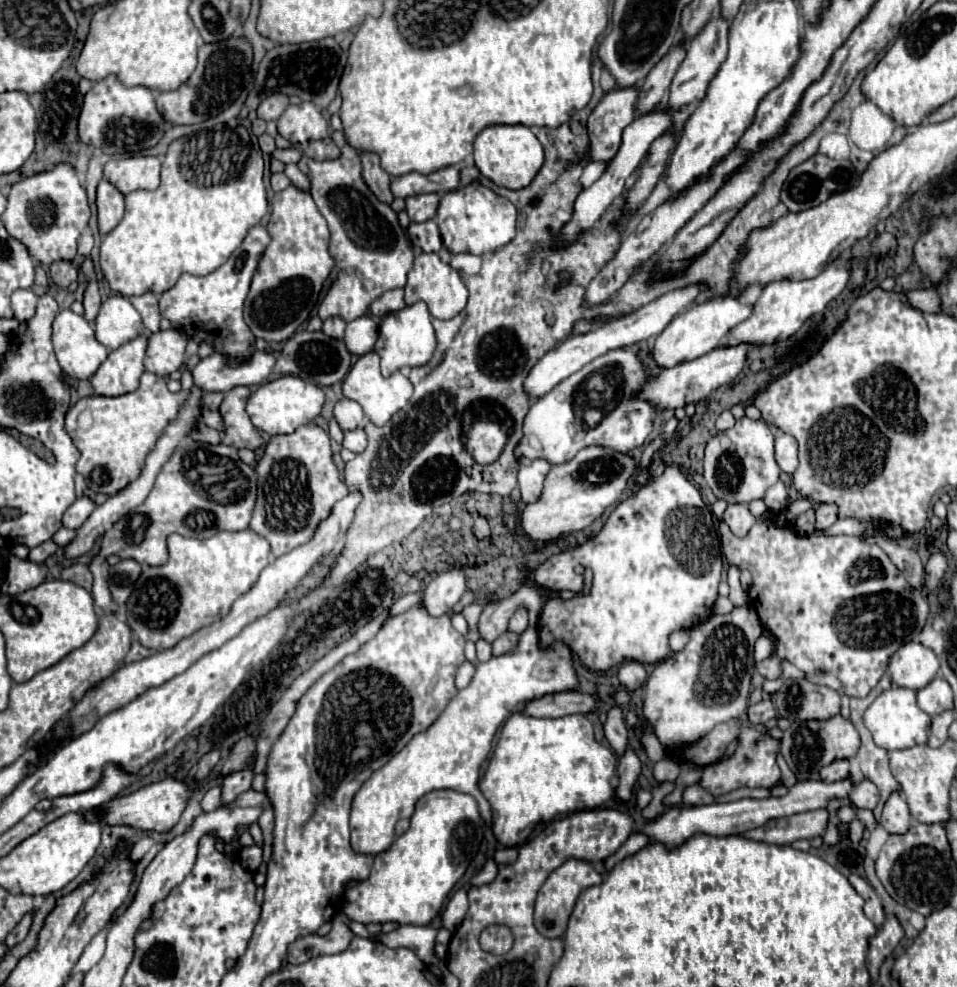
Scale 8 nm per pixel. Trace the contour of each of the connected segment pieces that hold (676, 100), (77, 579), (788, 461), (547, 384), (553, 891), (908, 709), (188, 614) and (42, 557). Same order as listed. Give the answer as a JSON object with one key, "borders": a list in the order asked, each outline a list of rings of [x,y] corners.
{"borders":[[[[723,16],[711,18],[707,26],[689,42],[687,48],[687,58],[681,62],[673,84],[671,84],[671,94],[667,100],[667,106],[679,108],[683,104],[697,104],[699,98],[703,98],[703,90],[707,90],[707,82],[715,76],[715,70],[719,70],[719,62],[727,58],[727,32],[729,32],[729,20]]],[[[73,564],[73,566],[65,568],[65,570],[61,572],[61,580],[69,580],[69,582],[85,588],[87,592],[91,592],[93,578],[91,578],[91,572],[87,570],[85,564]]],[[[781,434],[775,438],[775,460],[785,474],[793,474],[797,470],[797,440],[793,436]]],[[[693,282],[689,286],[683,286],[683,288],[677,288],[677,290],[671,290],[663,296],[659,296],[657,300],[649,302],[647,306],[599,328],[599,330],[593,330],[591,334],[583,334],[583,338],[567,338],[567,342],[563,342],[561,346],[549,350],[533,368],[531,372],[527,374],[527,378],[523,380],[523,390],[529,398],[539,398],[543,394],[547,394],[553,386],[557,386],[563,378],[571,376],[575,370],[581,370],[587,362],[595,360],[599,354],[605,354],[607,350],[613,350],[613,348],[625,348],[625,346],[631,346],[631,344],[637,344],[641,340],[653,340],[657,334],[661,334],[665,330],[665,326],[677,316],[681,314],[683,310],[687,310],[691,304],[697,302],[699,294],[707,292],[709,290],[709,284],[707,282]]],[[[569,858],[557,870],[553,870],[551,876],[541,886],[537,902],[535,902],[535,928],[539,930],[539,934],[543,934],[547,938],[563,936],[579,894],[583,890],[599,884],[601,880],[603,880],[603,876],[593,868],[593,864],[587,860],[579,860],[579,858]]],[[[891,686],[889,690],[885,690],[881,696],[877,696],[877,700],[865,710],[865,726],[867,730],[873,734],[873,740],[879,748],[893,752],[893,750],[901,750],[901,748],[911,748],[915,744],[925,744],[929,738],[929,726],[931,726],[931,718],[929,714],[925,714],[915,700],[915,690],[909,688],[899,688],[899,686]]],[[[251,528],[239,532],[221,530],[207,540],[185,538],[179,534],[171,534],[167,538],[169,560],[163,566],[143,566],[139,580],[135,582],[135,590],[127,600],[127,624],[137,632],[139,642],[147,648],[163,650],[175,646],[179,640],[191,636],[203,626],[217,622],[227,616],[231,604],[245,594],[259,578],[261,570],[269,564],[269,542],[253,532]]],[[[47,540],[47,542],[43,542],[43,544],[39,544],[39,546],[35,546],[31,552],[29,552],[29,558],[33,560],[33,562],[45,562],[51,554],[55,554],[59,550],[59,546],[53,542],[53,540]]]]}

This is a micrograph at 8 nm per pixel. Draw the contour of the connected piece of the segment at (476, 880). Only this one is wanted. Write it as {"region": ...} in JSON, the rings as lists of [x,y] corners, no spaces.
{"region":[[[486,863],[484,867],[471,879],[473,886],[481,886],[492,882],[497,875],[496,863]]]}

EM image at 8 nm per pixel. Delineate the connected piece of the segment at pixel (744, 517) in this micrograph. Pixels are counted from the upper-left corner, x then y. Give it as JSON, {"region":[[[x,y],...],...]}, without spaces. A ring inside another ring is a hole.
{"region":[[[737,502],[737,504],[729,504],[725,514],[723,514],[723,520],[729,524],[729,528],[733,530],[733,534],[747,534],[747,530],[755,524],[755,516],[751,514],[749,506],[743,504],[743,502]]]}

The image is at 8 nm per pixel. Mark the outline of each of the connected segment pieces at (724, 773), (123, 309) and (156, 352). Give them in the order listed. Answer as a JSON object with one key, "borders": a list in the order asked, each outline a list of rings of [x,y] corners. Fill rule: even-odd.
{"borders":[[[[749,726],[749,728],[741,728],[739,732],[739,744],[737,750],[731,758],[723,758],[719,762],[715,762],[715,766],[707,766],[703,770],[703,776],[699,780],[699,784],[709,790],[713,796],[719,794],[727,794],[735,788],[773,788],[779,784],[781,780],[781,770],[777,766],[777,754],[781,752],[781,740],[769,736],[765,730]]],[[[109,296],[95,318],[95,338],[109,350],[137,338],[143,330],[139,312],[125,296]]],[[[169,328],[159,330],[157,334],[149,336],[147,346],[147,358],[145,358],[145,370],[157,376],[169,376],[171,372],[179,370],[185,362],[185,348],[187,348],[187,334]]]]}

